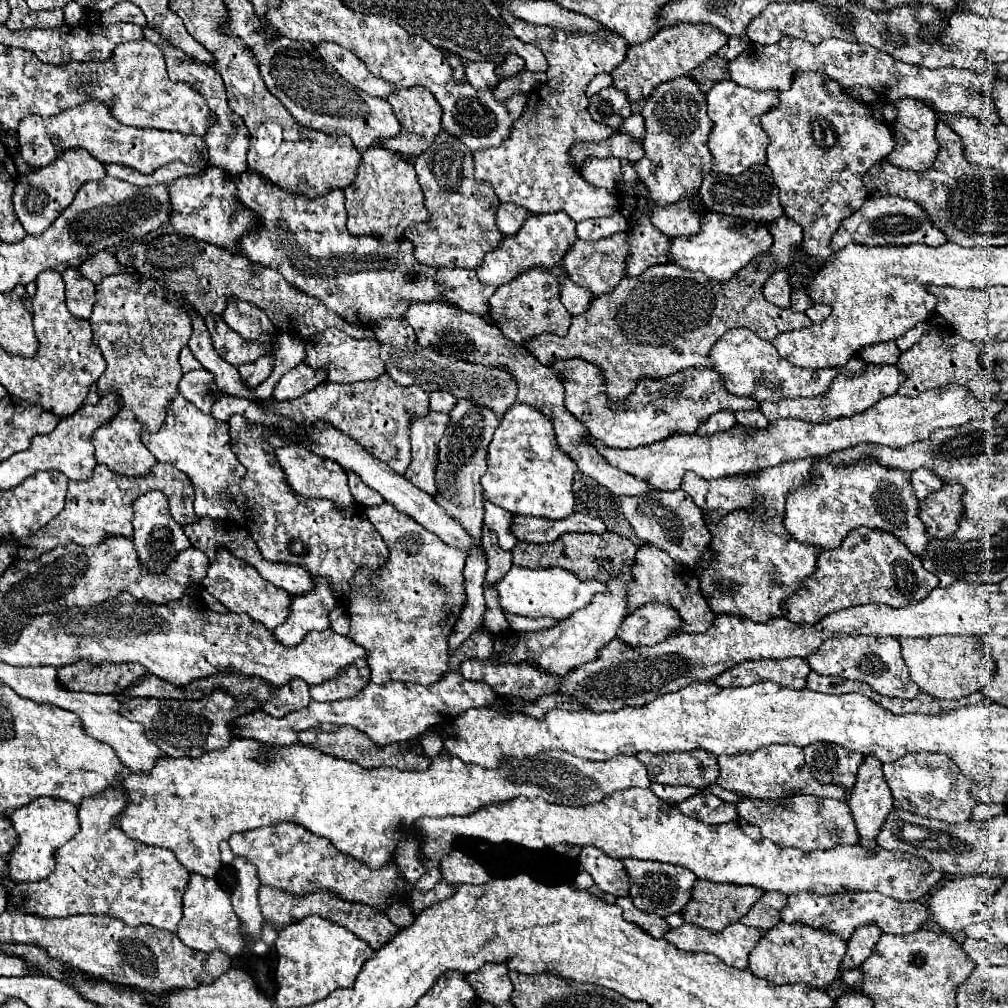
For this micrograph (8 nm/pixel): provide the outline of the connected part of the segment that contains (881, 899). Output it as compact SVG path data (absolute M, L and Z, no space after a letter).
M796 892L786 900L784 910L780 912L782 922L788 924L804 924L818 930L828 930L842 940L850 940L856 928L866 924L876 924L884 934L910 934L924 928L930 918L928 906L924 902L900 902L880 892L844 892L844 894L812 894L812 892Z

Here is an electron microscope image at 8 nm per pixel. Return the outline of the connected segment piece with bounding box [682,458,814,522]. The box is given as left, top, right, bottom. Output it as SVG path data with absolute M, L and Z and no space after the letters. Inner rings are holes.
M802 458L796 462L786 462L782 466L774 466L774 468L766 468L760 470L758 476L752 478L744 478L744 476L724 476L720 480L704 480L698 474L686 472L684 480L682 480L682 490L686 490L686 494L690 494L694 498L694 502L708 512L708 520L720 520L722 516L726 516L732 510L738 508L748 508L754 510L754 502L756 500L764 500L764 510L768 516L774 514L782 514L784 512L784 504L786 504L786 494L790 490L794 490L796 486L802 486L804 482L810 480L810 472L814 466L814 458Z

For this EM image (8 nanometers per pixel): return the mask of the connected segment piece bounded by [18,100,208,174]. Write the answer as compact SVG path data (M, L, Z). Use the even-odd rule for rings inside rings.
M90 100L72 110L64 110L56 116L34 116L30 114L20 122L18 128L20 156L30 168L44 168L52 164L64 150L84 148L102 164L124 164L142 174L152 174L156 168L168 162L184 162L192 166L208 166L208 150L202 138L186 136L180 132L166 132L156 128L134 128L124 126L112 118L110 108L102 102Z

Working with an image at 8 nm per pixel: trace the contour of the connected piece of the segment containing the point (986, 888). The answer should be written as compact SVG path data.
M962 876L956 880L946 882L940 890L936 890L930 896L930 912L934 922L944 930L944 932L960 932L968 924L976 922L990 922L992 920L992 898L1004 884L1004 878L1000 876Z

